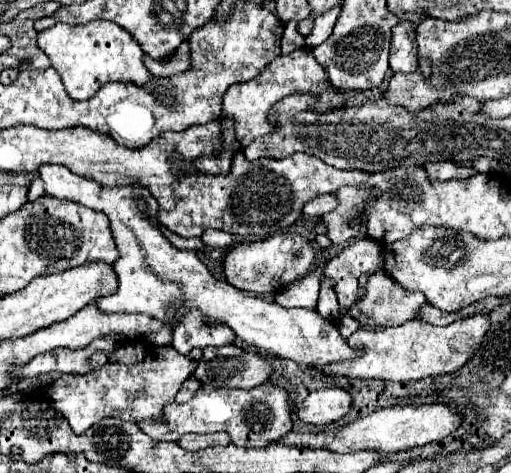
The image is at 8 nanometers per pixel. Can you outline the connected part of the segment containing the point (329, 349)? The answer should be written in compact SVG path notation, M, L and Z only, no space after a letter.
M55 164L41 166L39 176L45 182L45 192L49 196L79 202L91 210L103 212L109 218L111 234L121 258L113 264L119 276L117 292L99 300L99 308L103 312L135 312L167 320L167 304L173 298L183 298L183 306L175 312L173 326L185 312L197 308L207 322L223 322L239 338L261 348L261 352L287 358L297 364L321 368L333 362L357 358L361 354L361 350L347 346L347 340L339 334L337 322L325 320L317 314L317 310L287 310L277 302L251 298L231 284L215 280L193 250L173 248L153 224L157 220L157 202L143 186L103 188L97 182L71 174L65 166Z

